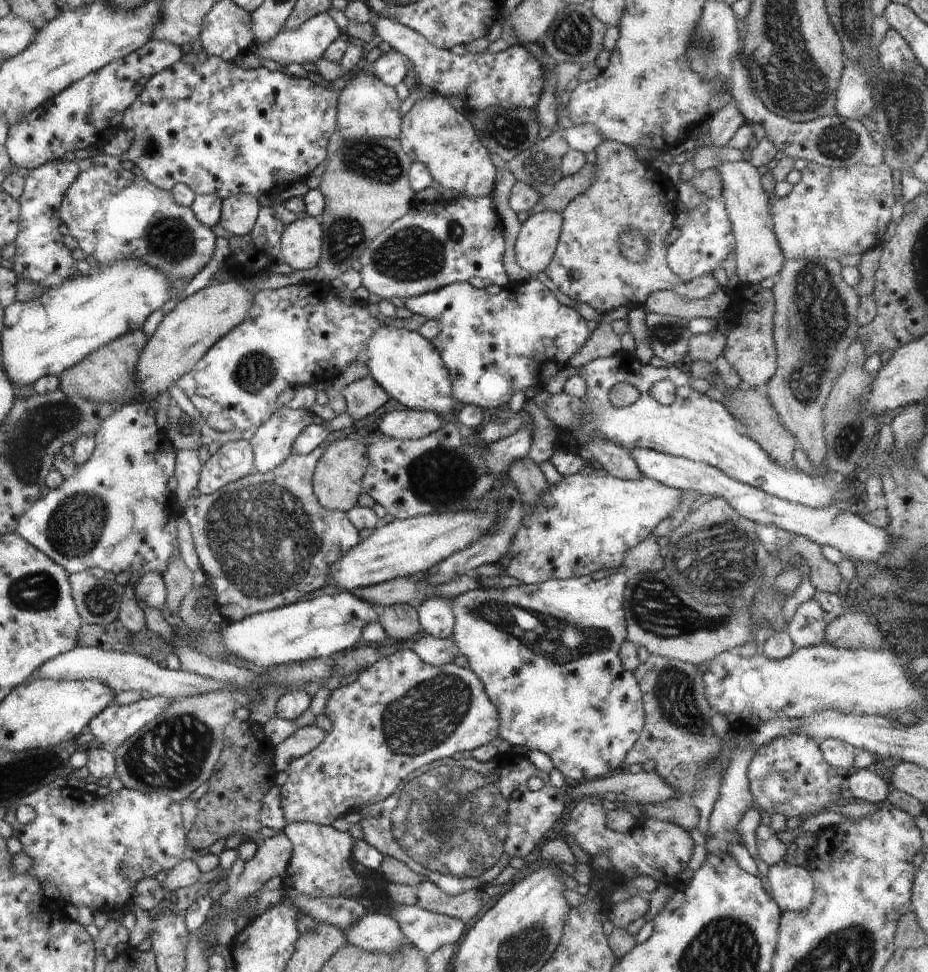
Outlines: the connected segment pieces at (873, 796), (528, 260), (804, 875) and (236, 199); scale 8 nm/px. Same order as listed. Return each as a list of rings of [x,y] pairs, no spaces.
[[[860,769],[845,778],[845,787],[854,795],[853,801],[858,798],[858,801],[868,800],[875,805],[886,801],[892,788],[887,776],[868,769]]]
[[[542,210],[522,222],[515,245],[516,262],[536,278],[552,260],[564,218],[560,212]]]
[[[782,860],[769,866],[767,877],[771,897],[782,913],[804,912],[812,904],[815,886],[808,869]]]
[[[249,194],[230,196],[222,201],[219,223],[235,236],[247,235],[255,225],[260,207],[258,199]]]

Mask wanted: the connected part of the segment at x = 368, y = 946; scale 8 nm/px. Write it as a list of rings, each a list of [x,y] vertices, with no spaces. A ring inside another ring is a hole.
[[[382,910],[358,916],[354,924],[348,924],[344,934],[348,943],[368,952],[398,954],[408,944],[398,922]]]

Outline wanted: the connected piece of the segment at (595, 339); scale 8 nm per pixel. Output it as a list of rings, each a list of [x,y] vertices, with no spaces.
[[[602,321],[591,332],[584,346],[572,356],[569,364],[574,368],[580,368],[592,360],[614,356],[620,350],[620,337],[614,333],[610,322]]]

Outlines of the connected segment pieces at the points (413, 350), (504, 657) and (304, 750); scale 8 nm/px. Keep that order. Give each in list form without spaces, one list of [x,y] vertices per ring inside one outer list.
[[[382,324],[368,338],[361,358],[370,370],[371,377],[394,400],[408,409],[434,411],[441,418],[441,413],[450,412],[455,400],[452,396],[452,382],[442,362],[442,357],[432,341],[424,338],[418,331],[396,328]]]
[[[616,573],[611,574],[608,577],[602,578],[600,580],[593,580],[590,575],[567,578],[567,579],[553,579],[549,578],[546,582],[540,584],[520,584],[519,586],[509,586],[509,587],[499,587],[494,589],[492,587],[484,587],[475,588],[474,590],[466,591],[465,593],[459,594],[455,599],[452,599],[452,610],[454,610],[454,618],[456,618],[456,626],[454,626],[454,632],[449,636],[452,639],[452,642],[456,643],[456,646],[459,648],[459,654],[465,656],[469,662],[469,669],[476,674],[476,676],[482,681],[484,690],[490,699],[490,702],[494,706],[496,706],[496,710],[498,710],[499,718],[500,718],[500,728],[498,728],[498,736],[504,740],[504,742],[508,742],[513,747],[515,744],[518,746],[527,746],[528,751],[542,751],[544,754],[548,754],[548,756],[552,759],[553,766],[556,770],[560,770],[562,774],[564,774],[564,778],[570,778],[570,780],[576,780],[576,782],[582,782],[584,778],[600,778],[600,776],[604,776],[604,774],[608,774],[608,772],[612,772],[612,770],[616,770],[619,766],[623,766],[626,758],[626,754],[638,738],[640,738],[640,734],[642,734],[642,728],[644,728],[645,723],[645,712],[642,700],[642,692],[640,687],[638,686],[638,681],[636,680],[633,672],[628,672],[622,661],[619,657],[620,646],[622,646],[622,642],[627,639],[627,626],[625,622],[626,614],[624,612],[624,589],[626,588],[628,579],[630,577],[630,573]]]
[[[315,724],[306,726],[306,728],[298,728],[292,736],[275,745],[274,764],[276,770],[286,771],[289,762],[314,750],[324,740],[326,734],[326,731]]]

